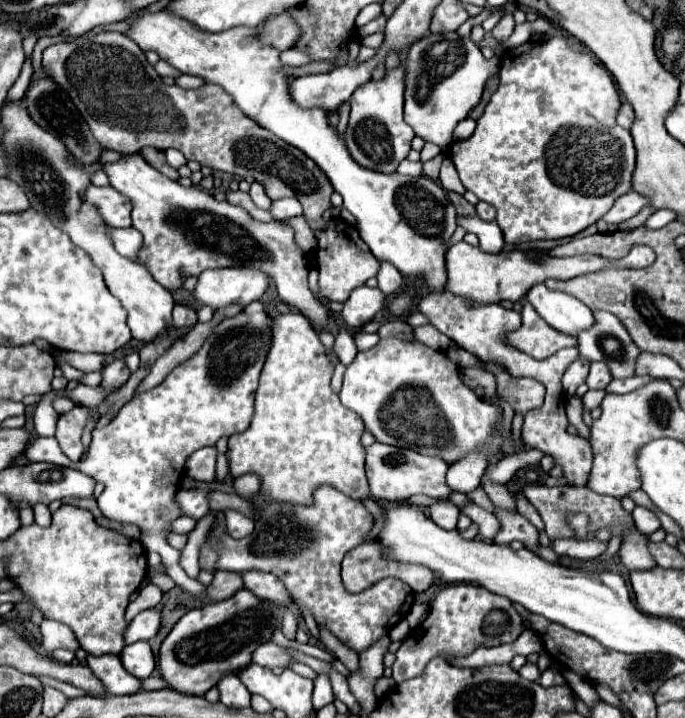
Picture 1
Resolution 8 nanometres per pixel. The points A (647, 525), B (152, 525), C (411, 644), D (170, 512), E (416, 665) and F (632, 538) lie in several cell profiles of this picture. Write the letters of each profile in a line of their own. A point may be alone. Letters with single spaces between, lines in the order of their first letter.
A
B D
C E
F

